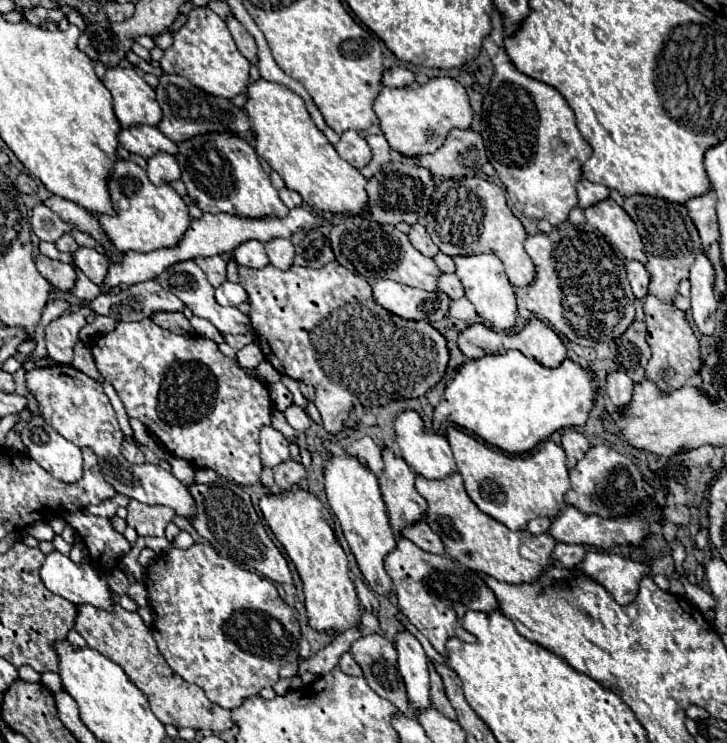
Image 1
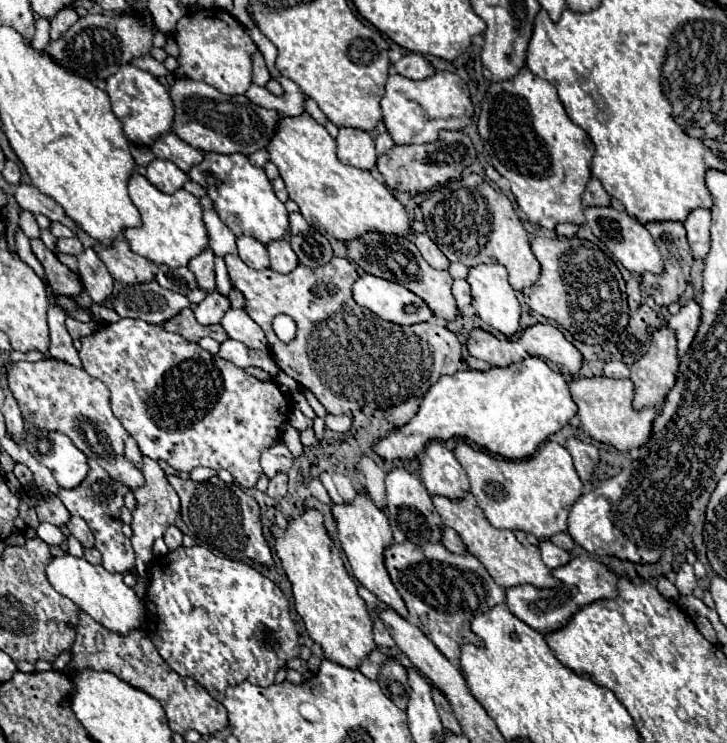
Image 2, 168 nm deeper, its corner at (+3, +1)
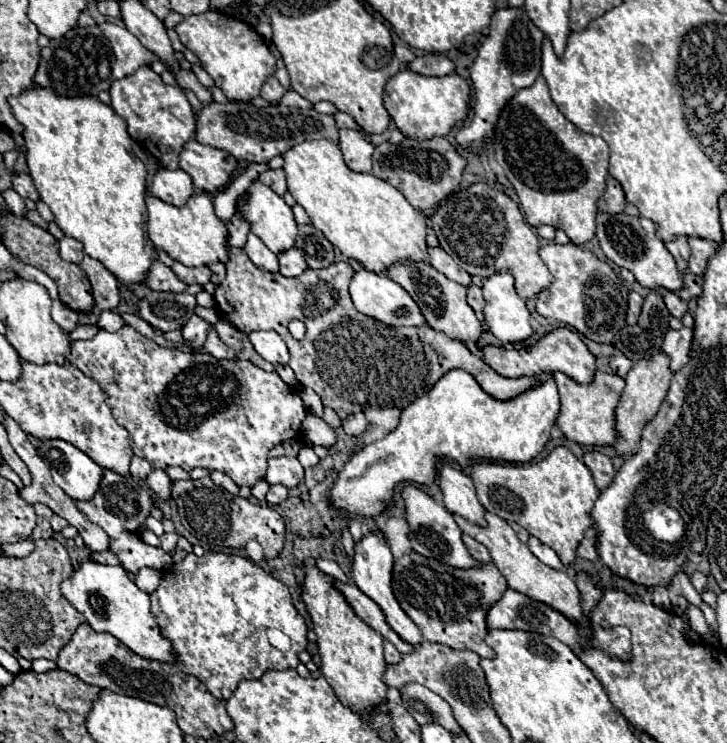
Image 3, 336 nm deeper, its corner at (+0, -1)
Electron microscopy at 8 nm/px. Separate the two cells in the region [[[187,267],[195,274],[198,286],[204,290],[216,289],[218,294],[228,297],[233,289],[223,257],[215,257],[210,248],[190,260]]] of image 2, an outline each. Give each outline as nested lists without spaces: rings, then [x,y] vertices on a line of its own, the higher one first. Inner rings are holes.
[[[210,248],[190,260],[188,270],[195,274],[196,283],[207,291],[215,289],[215,255]]]
[[[215,257],[215,289],[218,294],[226,297],[233,289],[223,257]]]

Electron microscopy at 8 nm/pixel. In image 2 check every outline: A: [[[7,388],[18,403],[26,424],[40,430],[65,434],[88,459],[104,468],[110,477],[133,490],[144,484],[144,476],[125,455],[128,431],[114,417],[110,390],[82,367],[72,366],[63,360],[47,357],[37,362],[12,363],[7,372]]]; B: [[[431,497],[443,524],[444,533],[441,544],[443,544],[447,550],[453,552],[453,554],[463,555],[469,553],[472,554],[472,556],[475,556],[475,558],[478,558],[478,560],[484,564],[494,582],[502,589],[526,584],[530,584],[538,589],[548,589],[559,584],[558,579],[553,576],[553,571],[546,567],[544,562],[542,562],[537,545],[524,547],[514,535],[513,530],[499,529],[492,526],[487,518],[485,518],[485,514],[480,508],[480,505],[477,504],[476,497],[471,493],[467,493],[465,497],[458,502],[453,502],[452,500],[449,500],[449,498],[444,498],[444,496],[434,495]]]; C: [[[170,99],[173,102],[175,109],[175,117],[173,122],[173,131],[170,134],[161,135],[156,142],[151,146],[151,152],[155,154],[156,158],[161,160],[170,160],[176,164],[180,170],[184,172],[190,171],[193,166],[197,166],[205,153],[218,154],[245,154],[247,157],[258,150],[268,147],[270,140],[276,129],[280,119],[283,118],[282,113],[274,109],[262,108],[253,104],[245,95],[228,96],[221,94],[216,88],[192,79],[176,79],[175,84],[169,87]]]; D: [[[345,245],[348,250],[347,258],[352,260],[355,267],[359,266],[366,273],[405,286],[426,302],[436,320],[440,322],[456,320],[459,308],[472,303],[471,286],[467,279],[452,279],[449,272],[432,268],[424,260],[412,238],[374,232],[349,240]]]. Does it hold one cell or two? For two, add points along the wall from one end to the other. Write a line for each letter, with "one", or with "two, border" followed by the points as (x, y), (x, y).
A: one
B: two, border (443, 527), (450, 527), (459, 536), (468, 552)
C: two, border (173, 130), (180, 138), (190, 145), (199, 148), (204, 153)
D: two, border (453, 279), (451, 291), (459, 307)

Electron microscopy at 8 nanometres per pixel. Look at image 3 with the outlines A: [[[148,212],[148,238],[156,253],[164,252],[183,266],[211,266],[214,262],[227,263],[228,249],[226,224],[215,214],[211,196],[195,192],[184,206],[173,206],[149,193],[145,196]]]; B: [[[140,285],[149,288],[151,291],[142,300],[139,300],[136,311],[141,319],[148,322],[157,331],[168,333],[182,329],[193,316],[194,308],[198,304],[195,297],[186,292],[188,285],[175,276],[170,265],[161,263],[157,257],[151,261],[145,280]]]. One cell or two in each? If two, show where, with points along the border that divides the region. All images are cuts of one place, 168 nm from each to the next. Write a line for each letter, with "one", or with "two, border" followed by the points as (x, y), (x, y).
A: one
B: two, border (151, 291), (168, 291), (185, 291)

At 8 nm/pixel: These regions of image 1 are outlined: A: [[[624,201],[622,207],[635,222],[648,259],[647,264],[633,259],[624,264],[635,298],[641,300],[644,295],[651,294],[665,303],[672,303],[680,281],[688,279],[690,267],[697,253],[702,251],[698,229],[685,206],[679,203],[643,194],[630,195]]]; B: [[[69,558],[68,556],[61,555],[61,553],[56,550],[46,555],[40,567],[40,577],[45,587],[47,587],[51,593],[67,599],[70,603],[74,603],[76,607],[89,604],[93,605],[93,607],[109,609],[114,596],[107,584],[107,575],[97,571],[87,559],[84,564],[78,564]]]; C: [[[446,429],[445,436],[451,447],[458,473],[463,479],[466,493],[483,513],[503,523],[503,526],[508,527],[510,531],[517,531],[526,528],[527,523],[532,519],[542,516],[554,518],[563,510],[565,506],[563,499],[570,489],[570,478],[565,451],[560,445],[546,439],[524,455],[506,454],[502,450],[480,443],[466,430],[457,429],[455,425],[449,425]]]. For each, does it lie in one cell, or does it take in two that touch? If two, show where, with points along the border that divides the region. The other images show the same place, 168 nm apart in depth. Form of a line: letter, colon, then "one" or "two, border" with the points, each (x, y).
A: two, border (645, 264), (644, 267), (649, 277), (648, 293)
B: one
C: one

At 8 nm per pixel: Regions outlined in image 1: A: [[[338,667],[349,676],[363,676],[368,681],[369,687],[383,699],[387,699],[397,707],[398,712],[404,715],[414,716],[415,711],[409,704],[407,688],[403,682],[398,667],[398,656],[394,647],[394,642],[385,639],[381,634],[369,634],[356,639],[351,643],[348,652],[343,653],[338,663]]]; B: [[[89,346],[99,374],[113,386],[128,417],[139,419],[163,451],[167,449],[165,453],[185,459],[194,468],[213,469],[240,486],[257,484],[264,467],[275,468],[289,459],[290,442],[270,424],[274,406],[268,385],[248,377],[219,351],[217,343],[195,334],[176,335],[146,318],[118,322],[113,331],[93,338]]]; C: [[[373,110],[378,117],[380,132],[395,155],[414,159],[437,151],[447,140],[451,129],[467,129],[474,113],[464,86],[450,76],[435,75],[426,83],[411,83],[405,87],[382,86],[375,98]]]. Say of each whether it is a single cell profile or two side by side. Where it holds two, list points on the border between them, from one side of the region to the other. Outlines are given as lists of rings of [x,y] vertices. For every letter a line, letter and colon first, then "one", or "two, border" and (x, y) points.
A: two, border (347, 652), (358, 664), (362, 675)
B: two, border (270, 424), (265, 424), (259, 430), (259, 458), (264, 466)
C: one

